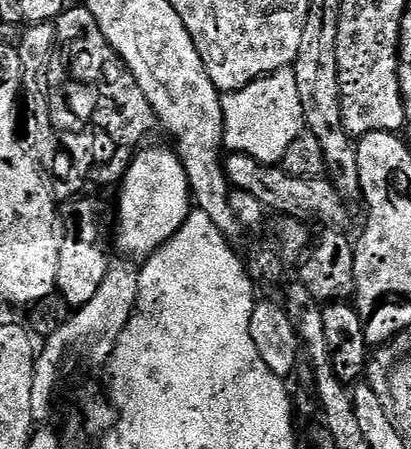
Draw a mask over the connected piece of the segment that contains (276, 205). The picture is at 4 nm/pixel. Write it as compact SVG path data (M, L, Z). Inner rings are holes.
M230 153L224 159L223 167L225 177L230 187L242 190L249 198L254 198L261 206L274 215L300 218L306 224L318 222L321 228L345 228L349 222L349 210L346 199L333 187L328 177L296 178L288 174L277 164L266 164L247 156L246 154ZM229 157L229 159L228 159Z

